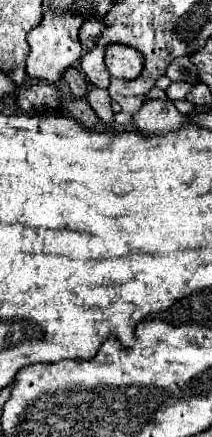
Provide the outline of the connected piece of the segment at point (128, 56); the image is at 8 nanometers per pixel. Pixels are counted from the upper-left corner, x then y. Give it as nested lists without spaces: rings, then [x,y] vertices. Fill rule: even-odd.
[[[112,43],[106,47],[106,67],[112,77],[128,81],[140,75],[144,67],[144,59],[140,51],[122,43]]]

